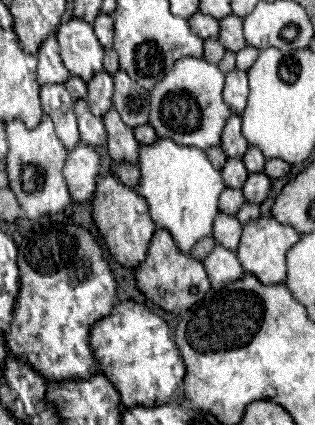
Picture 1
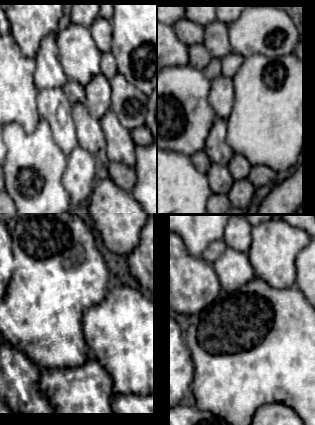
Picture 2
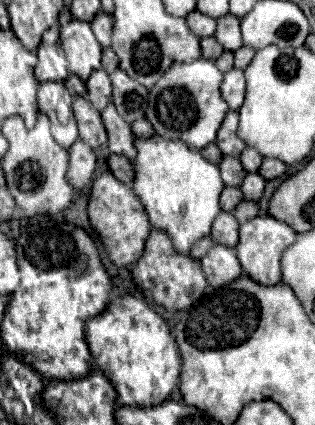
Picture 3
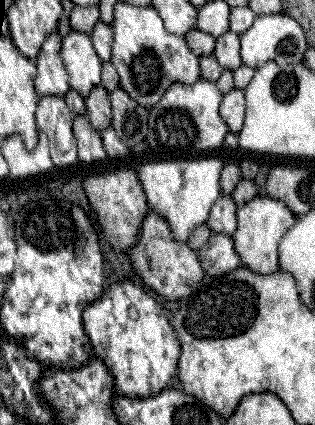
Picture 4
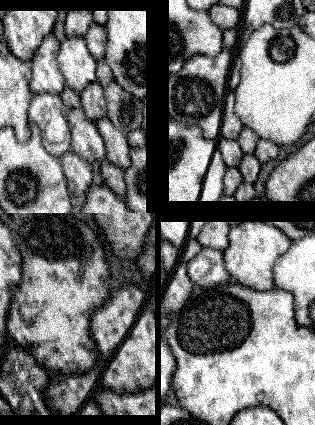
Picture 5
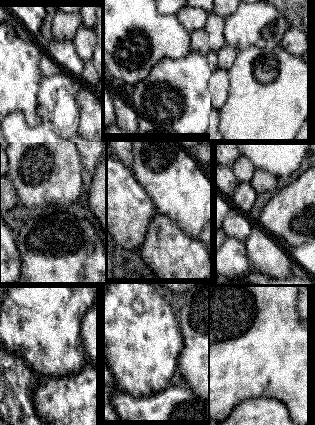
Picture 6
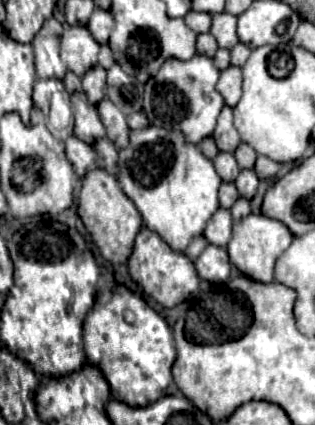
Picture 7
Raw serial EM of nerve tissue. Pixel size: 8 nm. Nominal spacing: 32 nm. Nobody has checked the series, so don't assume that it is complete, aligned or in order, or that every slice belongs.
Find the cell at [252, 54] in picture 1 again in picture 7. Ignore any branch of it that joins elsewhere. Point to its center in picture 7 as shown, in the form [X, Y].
[240, 54]

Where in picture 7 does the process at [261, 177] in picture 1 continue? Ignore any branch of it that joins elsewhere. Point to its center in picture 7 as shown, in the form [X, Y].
[247, 184]

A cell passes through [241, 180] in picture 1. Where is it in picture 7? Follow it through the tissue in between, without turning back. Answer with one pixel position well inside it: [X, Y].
[227, 167]

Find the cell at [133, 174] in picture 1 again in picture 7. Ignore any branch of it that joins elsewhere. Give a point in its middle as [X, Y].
[108, 154]

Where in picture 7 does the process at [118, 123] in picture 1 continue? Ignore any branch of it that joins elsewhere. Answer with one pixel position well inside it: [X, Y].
[116, 125]

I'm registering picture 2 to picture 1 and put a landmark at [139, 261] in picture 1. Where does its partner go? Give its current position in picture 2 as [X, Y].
[134, 249]

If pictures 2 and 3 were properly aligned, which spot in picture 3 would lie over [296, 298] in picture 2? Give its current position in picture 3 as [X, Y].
[284, 295]

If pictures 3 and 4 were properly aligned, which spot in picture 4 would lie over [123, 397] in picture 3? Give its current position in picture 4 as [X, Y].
[123, 387]

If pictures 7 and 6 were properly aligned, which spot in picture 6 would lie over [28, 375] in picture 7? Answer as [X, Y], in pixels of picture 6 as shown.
[26, 373]

